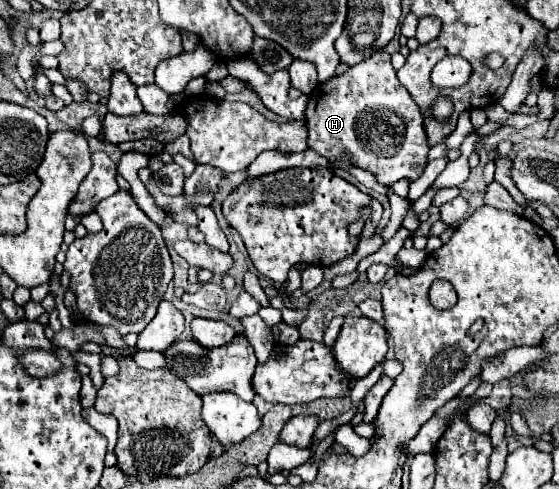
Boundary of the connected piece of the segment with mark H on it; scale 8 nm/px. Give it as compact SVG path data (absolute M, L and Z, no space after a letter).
M380 50L368 60L356 64L354 68L346 70L340 76L334 76L328 82L322 82L314 88L314 92L308 96L308 108L306 108L306 126L308 126L308 146L318 152L320 156L330 160L330 166L334 166L334 160L338 154L348 150L352 154L352 164L364 170L370 170L376 174L378 182L382 186L394 184L400 178L416 180L424 166L428 156L428 144L426 144L426 132L424 132L424 116L418 104L412 100L410 92L398 82L396 70L392 68L390 54Z

